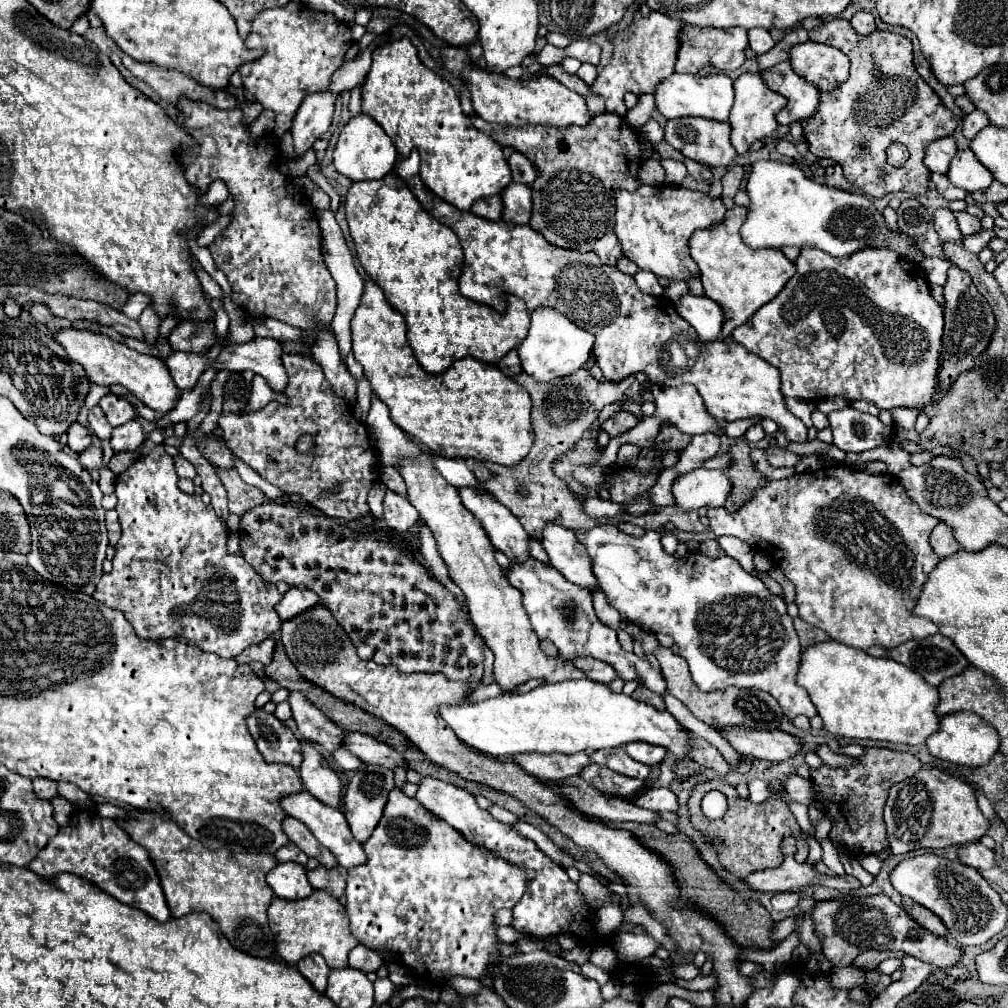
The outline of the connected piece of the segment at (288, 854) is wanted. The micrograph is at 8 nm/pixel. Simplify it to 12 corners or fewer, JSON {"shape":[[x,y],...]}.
{"shape":[[293,844],[279,848],[277,862],[307,864],[307,856]]}

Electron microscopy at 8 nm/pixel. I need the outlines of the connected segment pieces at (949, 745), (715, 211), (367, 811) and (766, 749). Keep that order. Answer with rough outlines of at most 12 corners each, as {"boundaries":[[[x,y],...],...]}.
{"boundaries":[[[963,712],[941,718],[933,758],[987,766],[999,734]],[[683,186],[615,194],[615,236],[641,270],[699,274],[687,240],[725,216]],[[379,766],[355,772],[343,814],[357,842],[383,816],[393,772]],[[717,730],[735,752],[781,762],[801,752],[781,730]]]}

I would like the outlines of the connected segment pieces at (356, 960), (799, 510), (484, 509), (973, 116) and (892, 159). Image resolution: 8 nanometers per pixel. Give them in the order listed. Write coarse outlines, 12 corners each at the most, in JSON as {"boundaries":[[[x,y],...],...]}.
{"boundaries":[[[361,944],[349,954],[349,966],[375,972],[383,966],[377,952]],[[891,474],[767,480],[715,536],[779,554],[799,618],[861,650],[913,616],[937,520]],[[461,488],[463,506],[491,544],[515,562],[531,558],[529,534],[493,496]],[[979,110],[963,118],[963,136],[971,140],[989,124]],[[901,144],[887,148],[887,162],[902,167],[907,162],[907,150]]]}

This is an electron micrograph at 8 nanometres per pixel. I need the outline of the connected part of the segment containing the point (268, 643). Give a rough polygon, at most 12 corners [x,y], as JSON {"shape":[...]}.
{"shape":[[275,638],[247,648],[235,660],[239,664],[271,664]]}

